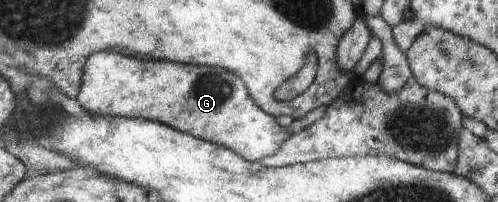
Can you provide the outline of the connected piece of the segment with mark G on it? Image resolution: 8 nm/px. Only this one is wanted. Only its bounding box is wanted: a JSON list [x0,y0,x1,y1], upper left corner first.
[77,51,291,162]

